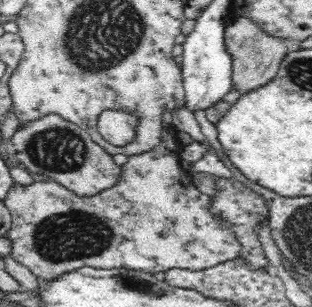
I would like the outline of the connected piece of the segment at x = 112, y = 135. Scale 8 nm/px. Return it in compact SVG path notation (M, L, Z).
M102 113L98 115L98 131L102 139L114 147L124 147L134 141L136 137L136 121L122 113Z

